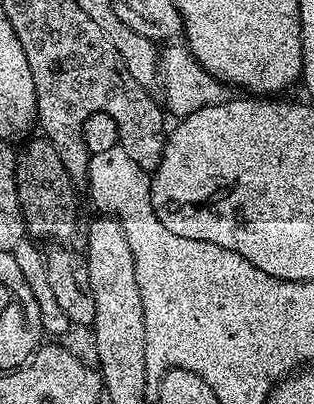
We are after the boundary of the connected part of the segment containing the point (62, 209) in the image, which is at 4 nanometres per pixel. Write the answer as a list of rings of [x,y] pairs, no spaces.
[[[44,137],[30,138],[25,148],[17,151],[17,192],[28,234],[34,240],[53,239],[54,244],[65,245],[77,231],[77,187],[62,158],[51,141]]]

